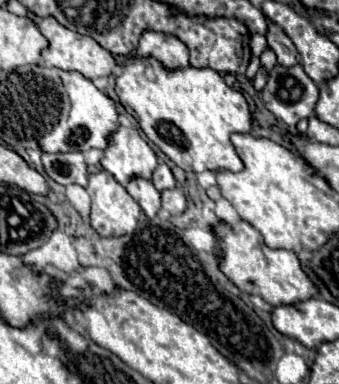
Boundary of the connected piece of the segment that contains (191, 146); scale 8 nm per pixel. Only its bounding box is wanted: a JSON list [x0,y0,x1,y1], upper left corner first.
[114,56,252,172]

